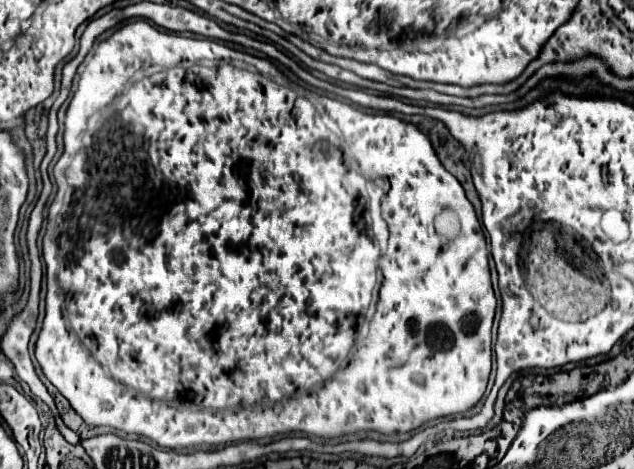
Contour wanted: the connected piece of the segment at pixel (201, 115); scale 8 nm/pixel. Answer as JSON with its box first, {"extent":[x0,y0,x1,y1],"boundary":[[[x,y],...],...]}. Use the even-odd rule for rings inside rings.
{"extent":[35,19,497,449],"boundary":[[[139,19],[139,21],[131,21],[131,23],[127,23],[127,25],[125,25],[125,27],[121,27],[121,29],[117,29],[117,31],[115,31],[115,33],[113,33],[113,35],[111,35],[111,37],[109,37],[109,39],[105,39],[105,41],[101,41],[101,43],[99,43],[99,45],[97,45],[97,49],[95,49],[95,53],[93,53],[93,59],[91,59],[91,61],[89,61],[89,63],[87,63],[87,65],[85,65],[85,71],[83,71],[83,73],[81,73],[81,79],[79,79],[79,89],[77,89],[77,91],[75,91],[75,95],[73,95],[73,99],[71,99],[71,103],[69,103],[69,109],[67,109],[67,111],[66,111],[66,116],[65,116],[65,133],[63,133],[63,143],[65,143],[65,147],[63,147],[63,153],[61,153],[61,157],[59,157],[59,161],[57,161],[57,163],[55,163],[55,167],[53,167],[53,175],[55,175],[55,181],[57,181],[57,193],[55,193],[55,199],[53,199],[53,203],[51,203],[51,205],[49,205],[49,215],[47,215],[47,231],[45,231],[45,237],[43,237],[43,259],[45,259],[45,265],[47,265],[47,313],[45,313],[45,321],[43,321],[43,327],[41,327],[41,333],[39,333],[39,337],[37,337],[37,343],[35,343],[35,357],[37,357],[37,361],[39,361],[39,365],[41,365],[41,369],[43,369],[43,373],[45,373],[45,377],[47,377],[47,379],[49,379],[49,381],[51,381],[51,383],[53,383],[53,385],[55,385],[55,387],[57,387],[57,391],[59,391],[59,393],[61,393],[61,395],[63,395],[63,397],[65,397],[65,399],[67,399],[67,401],[69,401],[69,403],[71,403],[71,407],[73,407],[73,409],[75,409],[75,411],[77,411],[77,415],[79,415],[79,417],[81,417],[81,419],[83,419],[83,421],[85,421],[85,423],[87,423],[87,425],[107,425],[107,427],[113,427],[113,429],[117,429],[117,431],[125,431],[125,433],[135,433],[135,435],[143,435],[143,437],[147,437],[147,439],[151,439],[151,441],[155,441],[155,443],[157,443],[157,445],[161,445],[161,447],[165,447],[165,449],[185,449],[185,447],[195,447],[195,445],[207,445],[207,447],[211,447],[211,445],[227,445],[227,443],[239,443],[239,441],[255,441],[255,439],[263,439],[263,437],[273,437],[273,435],[279,435],[279,433],[293,433],[293,431],[301,431],[301,433],[307,433],[307,435],[315,435],[315,437],[323,437],[323,439],[333,439],[333,437],[341,437],[341,435],[353,435],[353,433],[359,433],[359,431],[379,431],[379,433],[385,433],[385,435],[391,435],[391,433],[409,433],[409,431],[415,431],[415,429],[417,429],[417,427],[421,427],[421,425],[423,425],[423,423],[427,423],[427,421],[433,421],[433,419],[439,419],[439,417],[447,417],[447,415],[455,415],[455,413],[465,413],[465,411],[469,411],[469,409],[471,409],[471,407],[473,407],[473,405],[475,405],[475,403],[477,403],[477,401],[479,401],[479,399],[481,399],[481,397],[483,397],[483,393],[485,393],[485,389],[487,389],[487,381],[489,381],[489,377],[490,377],[490,373],[491,373],[491,368],[492,368],[492,332],[491,332],[491,330],[492,330],[492,325],[493,325],[493,317],[495,317],[495,309],[497,309],[497,297],[495,297],[495,293],[493,293],[493,287],[491,287],[491,271],[489,271],[489,262],[488,262],[488,261],[489,261],[489,257],[488,257],[488,255],[489,255],[489,251],[488,251],[488,247],[487,247],[487,243],[485,243],[485,237],[483,237],[483,231],[481,231],[481,225],[479,225],[479,219],[477,219],[477,215],[475,215],[475,209],[473,209],[473,205],[471,205],[471,203],[469,203],[469,201],[467,201],[467,197],[465,197],[465,191],[463,191],[463,187],[461,187],[461,183],[459,183],[459,181],[457,181],[457,179],[455,179],[455,177],[453,177],[453,175],[451,175],[451,173],[449,173],[449,171],[447,171],[447,169],[445,169],[445,167],[443,167],[443,165],[441,165],[441,161],[439,161],[439,159],[437,159],[437,155],[435,155],[435,149],[433,149],[433,145],[431,145],[431,141],[429,141],[429,137],[427,137],[427,135],[425,135],[425,133],[421,133],[421,131],[419,131],[419,127],[415,127],[415,125],[413,125],[413,123],[405,123],[405,121],[401,121],[401,119],[397,119],[397,117],[393,117],[393,115],[387,115],[387,113],[367,113],[367,111],[361,111],[361,109],[357,109],[357,107],[353,107],[353,105],[349,105],[349,103],[345,103],[345,101],[337,101],[337,99],[332,99],[332,98],[329,98],[329,97],[327,97],[327,96],[323,96],[323,95],[319,95],[319,94],[316,94],[316,95],[315,95],[315,97],[311,97],[311,95],[299,95],[299,93],[297,93],[297,91],[295,91],[295,89],[291,89],[291,87],[289,87],[289,85],[287,85],[287,81],[285,81],[285,77],[283,77],[283,73],[281,73],[281,71],[279,71],[279,69],[277,69],[277,67],[275,67],[275,65],[273,65],[273,63],[271,63],[271,61],[269,61],[269,59],[263,59],[263,57],[255,57],[255,55],[249,55],[249,53],[243,53],[243,51],[235,51],[235,49],[231,49],[231,47],[227,47],[227,45],[223,45],[223,43],[219,43],[219,41],[211,41],[211,39],[193,39],[193,37],[181,37],[181,35],[175,35],[175,33],[167,33],[167,31],[159,31],[159,29],[157,29],[157,27],[151,27],[151,25],[149,25],[149,23],[147,23],[147,21],[143,21],[143,19]],[[231,59],[233,59],[233,61],[235,61],[235,59],[241,59],[241,61],[245,61],[245,63],[249,63],[249,67],[237,67],[237,65],[233,65],[233,63],[229,63],[229,61],[231,61]],[[137,71],[145,71],[145,73],[147,73],[147,75],[145,75],[145,77],[141,77],[141,79],[139,79],[139,81],[135,81],[135,83],[129,83],[129,81],[133,81],[133,73],[137,73]],[[163,179],[165,179],[165,181],[167,181],[167,183],[171,183],[171,185],[175,185],[175,187],[173,187],[173,191],[171,191],[171,193],[173,193],[173,195],[169,195],[169,197],[155,197],[155,183],[157,183],[157,181],[159,181],[159,183],[163,183]]]}

